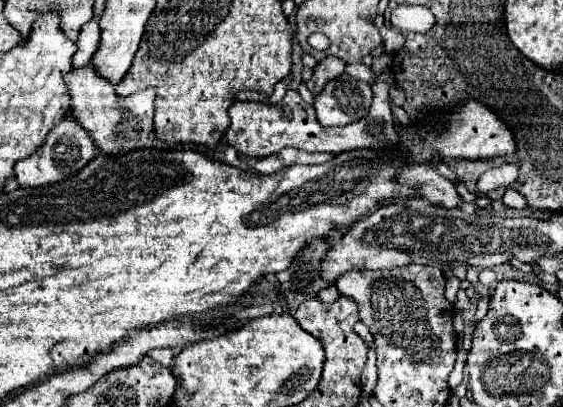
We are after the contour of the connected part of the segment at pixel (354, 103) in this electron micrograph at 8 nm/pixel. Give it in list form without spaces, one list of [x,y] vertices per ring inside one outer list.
[[[331,80],[323,88],[319,96],[315,96],[315,110],[321,126],[347,126],[351,122],[357,122],[369,114],[369,106],[373,100],[371,86],[365,82],[347,82],[347,80]]]

